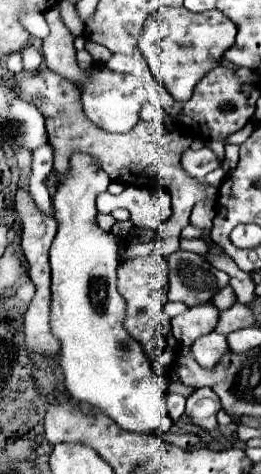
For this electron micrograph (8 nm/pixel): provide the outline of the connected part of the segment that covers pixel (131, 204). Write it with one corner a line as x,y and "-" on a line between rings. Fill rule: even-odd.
126,186
126,190
118,196
102,192
96,200
96,208
100,214
110,214
116,208
126,208
132,216
132,224
138,224
140,228
152,228
156,232
172,216
168,192
138,186

